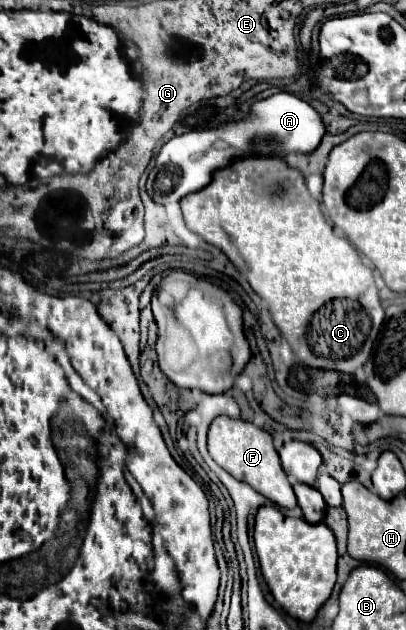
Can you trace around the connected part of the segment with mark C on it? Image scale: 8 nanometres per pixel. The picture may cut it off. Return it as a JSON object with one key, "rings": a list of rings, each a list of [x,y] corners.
{"rings":[[[277,157],[239,159],[215,171],[207,187],[183,197],[181,211],[187,229],[219,247],[237,267],[247,267],[245,275],[251,289],[267,301],[275,325],[303,365],[351,375],[365,365],[385,311],[377,297],[373,271],[361,263],[359,253],[347,239],[333,233],[323,217],[321,203],[307,193],[303,175],[297,169]]]}

